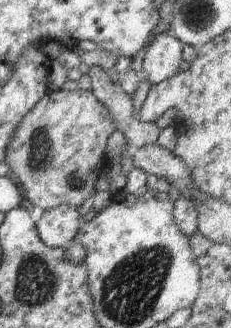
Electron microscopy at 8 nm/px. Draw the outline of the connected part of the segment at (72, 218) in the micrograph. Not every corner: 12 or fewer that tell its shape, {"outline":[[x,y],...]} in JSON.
{"outline":[[79,209],[46,210],[36,231],[51,248],[68,248],[82,224]]}

